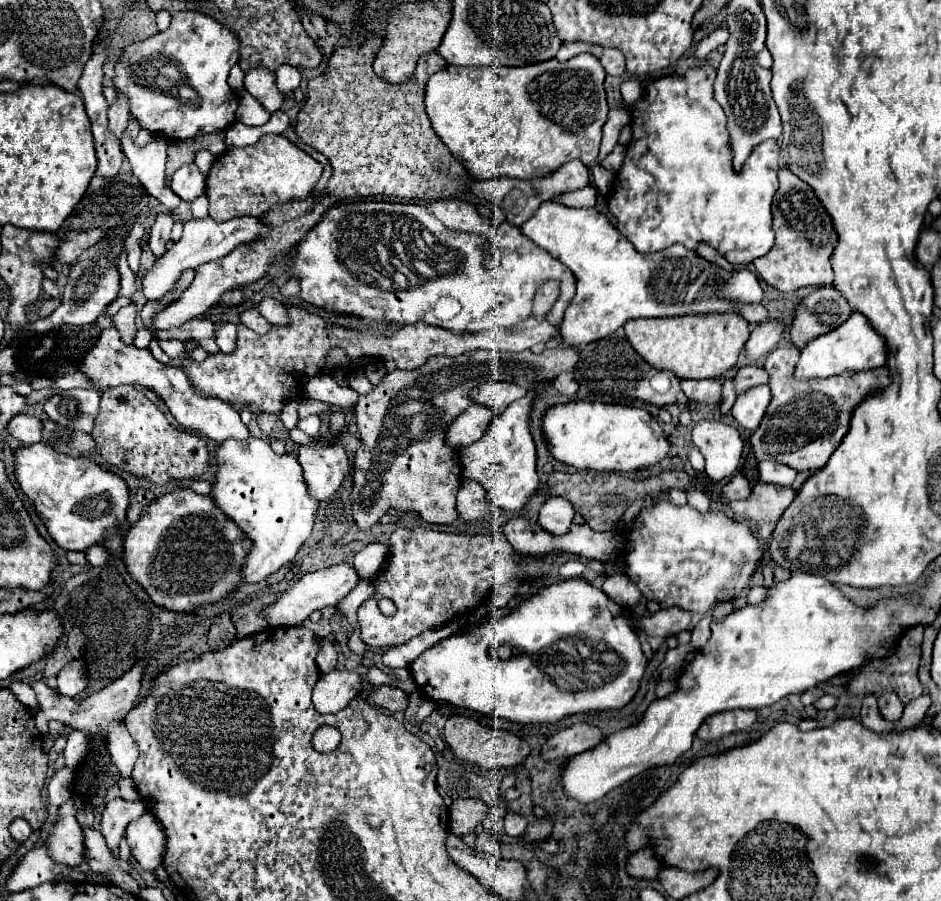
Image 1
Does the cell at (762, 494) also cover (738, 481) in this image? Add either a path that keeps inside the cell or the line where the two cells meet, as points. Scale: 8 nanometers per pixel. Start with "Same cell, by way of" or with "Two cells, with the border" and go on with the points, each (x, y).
Two cells, with the border (724, 502), (747, 499), (751, 493), (751, 486)

